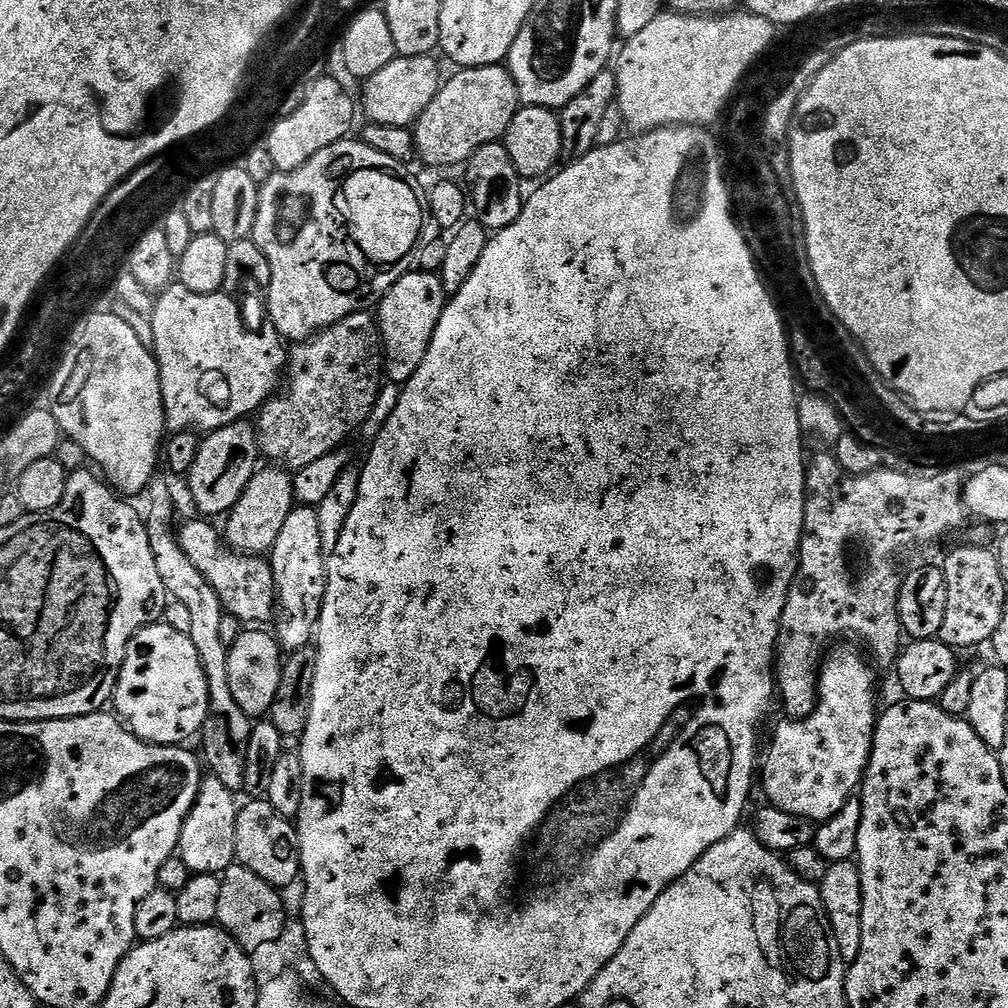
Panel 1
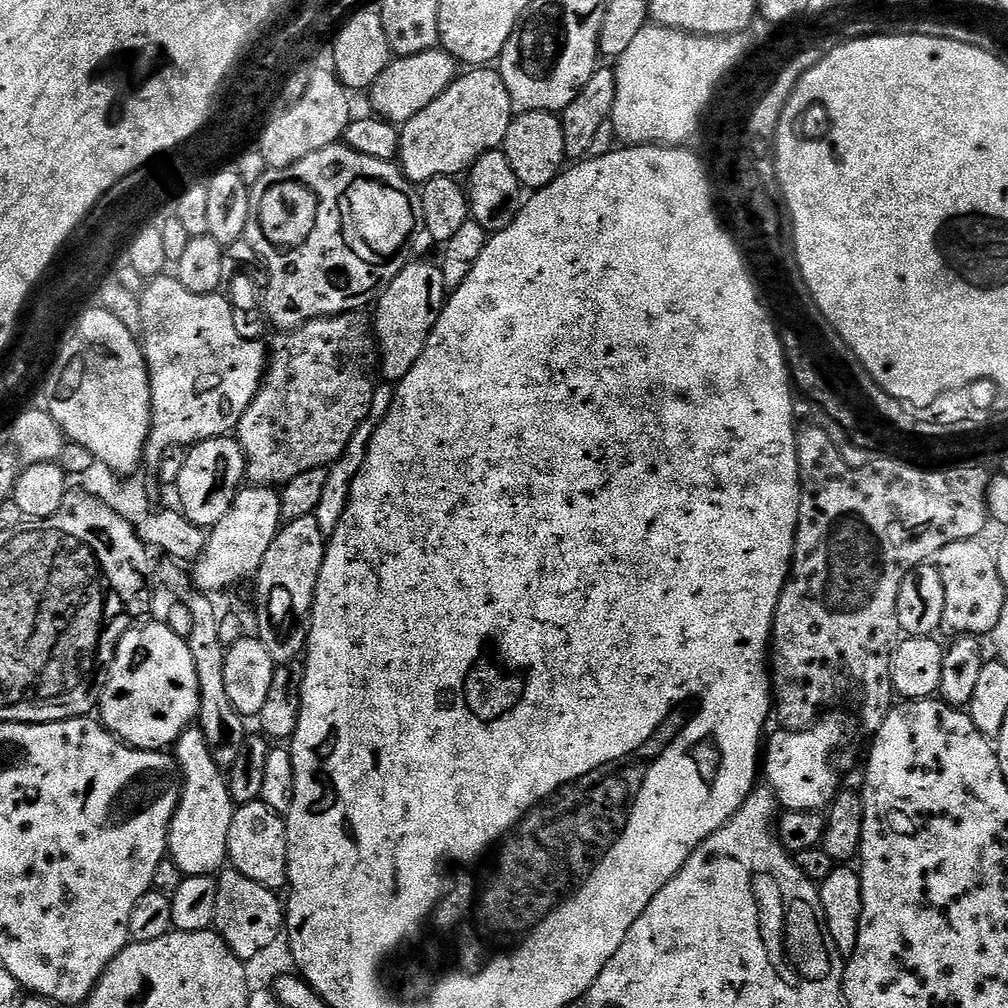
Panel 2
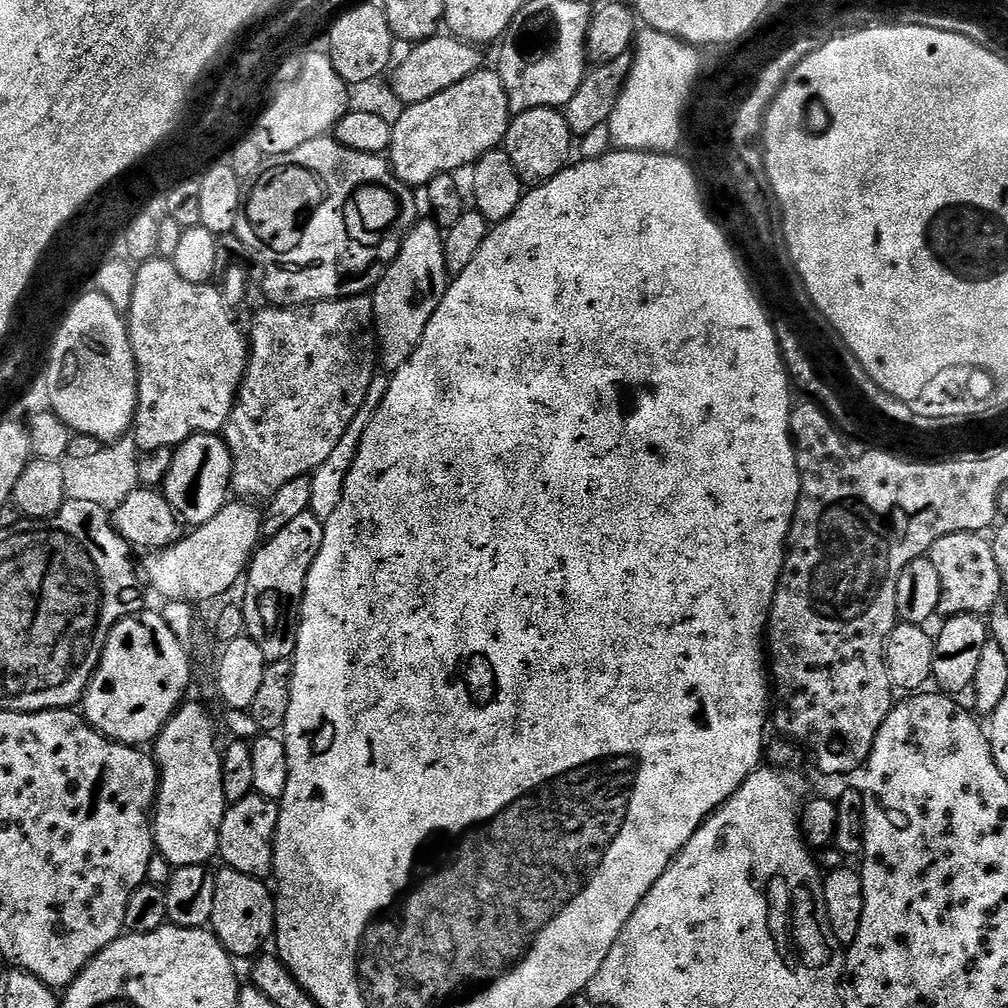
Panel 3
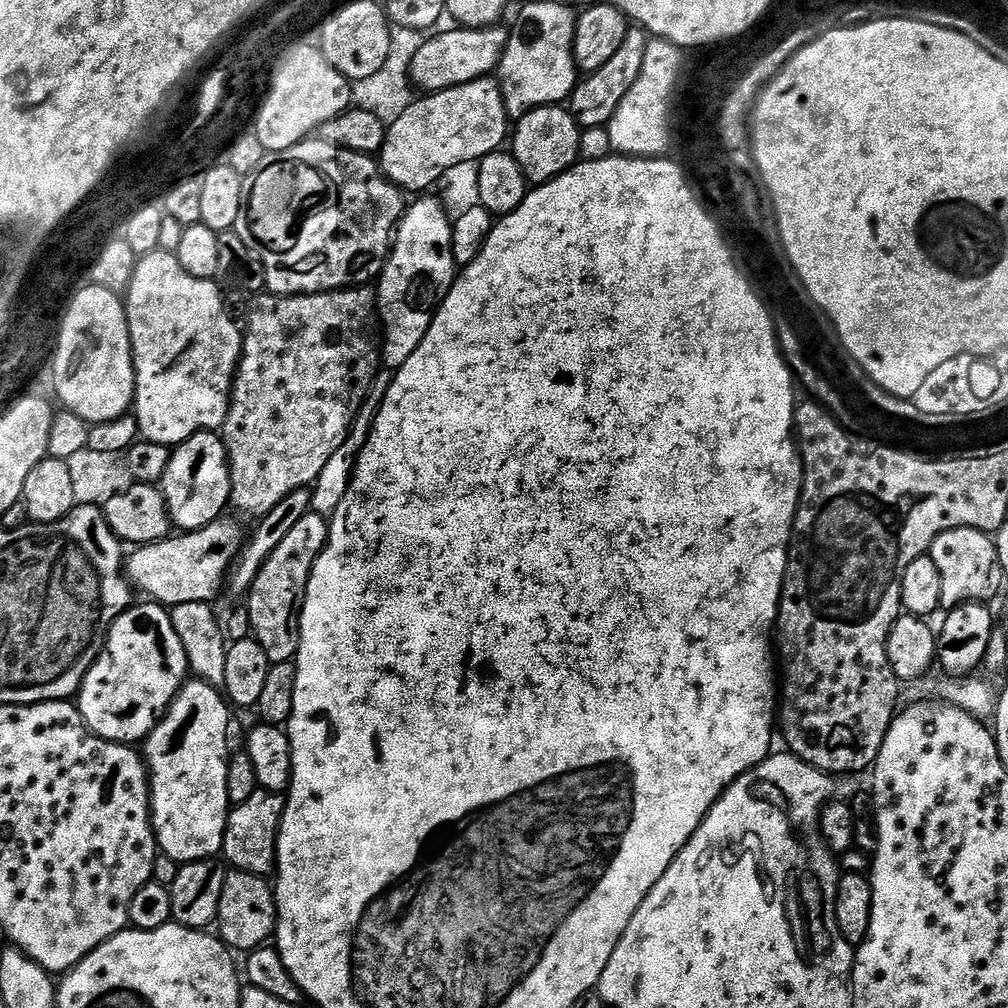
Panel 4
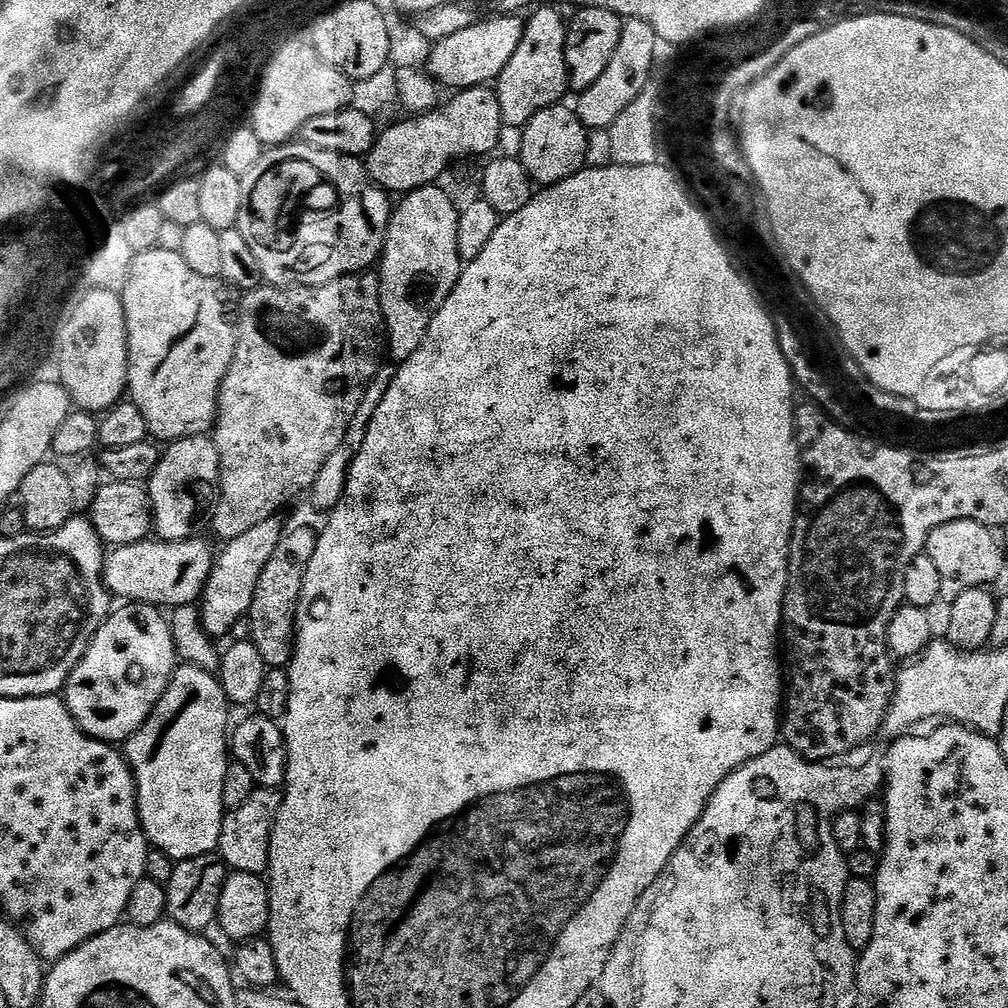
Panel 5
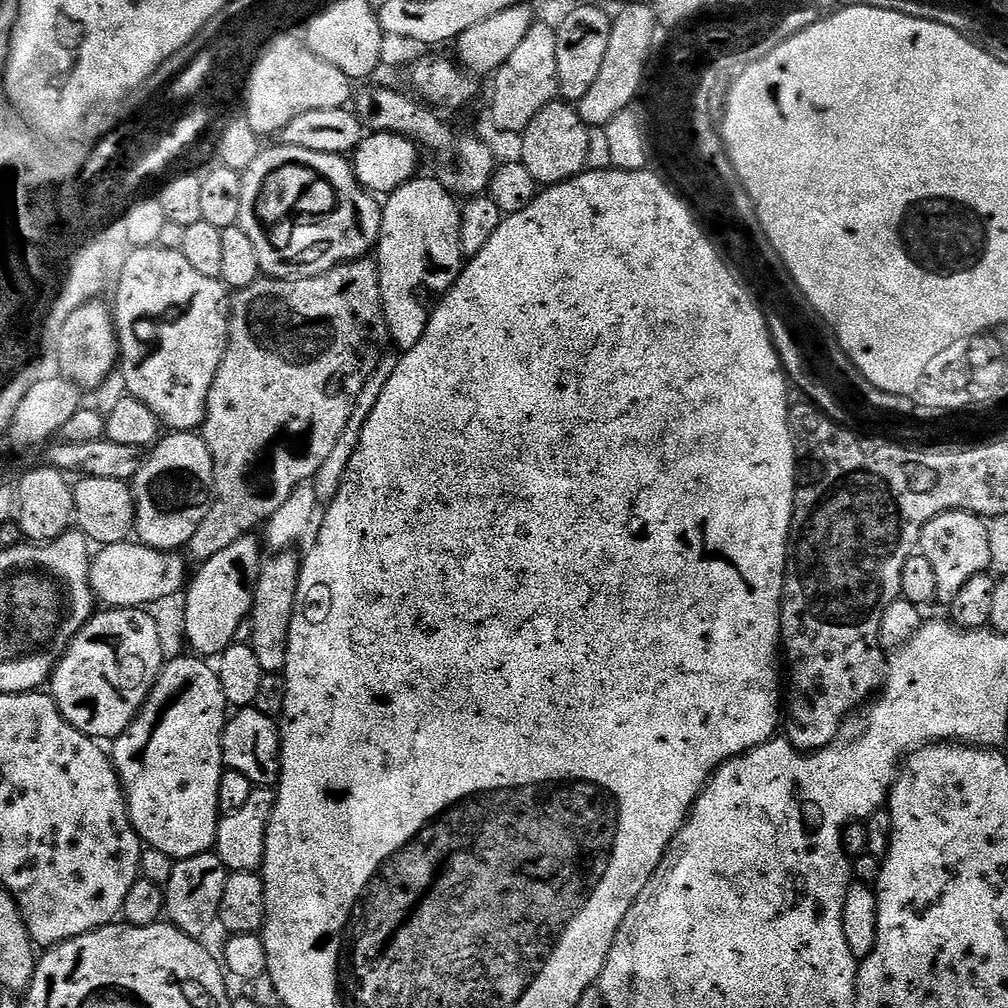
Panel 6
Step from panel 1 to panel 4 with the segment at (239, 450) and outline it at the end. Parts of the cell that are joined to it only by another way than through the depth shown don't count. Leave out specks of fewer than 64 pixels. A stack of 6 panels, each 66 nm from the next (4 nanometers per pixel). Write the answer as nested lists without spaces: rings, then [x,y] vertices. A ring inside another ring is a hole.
[[[201,430],[194,434],[186,442],[175,445],[171,449],[171,456],[165,468],[165,474],[161,477],[158,487],[164,496],[164,505],[168,508],[168,519],[176,524],[181,533],[197,532],[212,524],[215,520],[225,515],[224,507],[229,507],[232,499],[232,483],[228,474],[228,453],[224,449],[224,441],[215,431]]]

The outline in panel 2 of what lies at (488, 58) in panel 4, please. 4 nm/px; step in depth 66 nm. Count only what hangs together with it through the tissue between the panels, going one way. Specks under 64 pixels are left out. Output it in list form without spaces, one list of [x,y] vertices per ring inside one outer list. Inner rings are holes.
[[[437,46],[422,54],[393,59],[387,70],[372,85],[370,95],[376,102],[378,108],[376,110],[382,113],[383,119],[403,122],[414,118],[414,114],[426,110],[426,106],[430,106],[434,98],[441,96],[456,81],[457,75],[456,57],[445,52],[443,47]]]

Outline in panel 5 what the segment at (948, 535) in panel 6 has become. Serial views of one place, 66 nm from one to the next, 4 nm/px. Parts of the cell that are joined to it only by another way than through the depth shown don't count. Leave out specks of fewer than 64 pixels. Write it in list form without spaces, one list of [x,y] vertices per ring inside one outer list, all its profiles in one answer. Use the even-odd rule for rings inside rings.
[[[973,520],[946,522],[930,534],[926,554],[938,569],[938,578],[942,578],[941,601],[954,601],[958,594],[966,594],[966,590],[971,588],[988,588],[1006,572],[1004,554],[996,536],[993,529]]]

